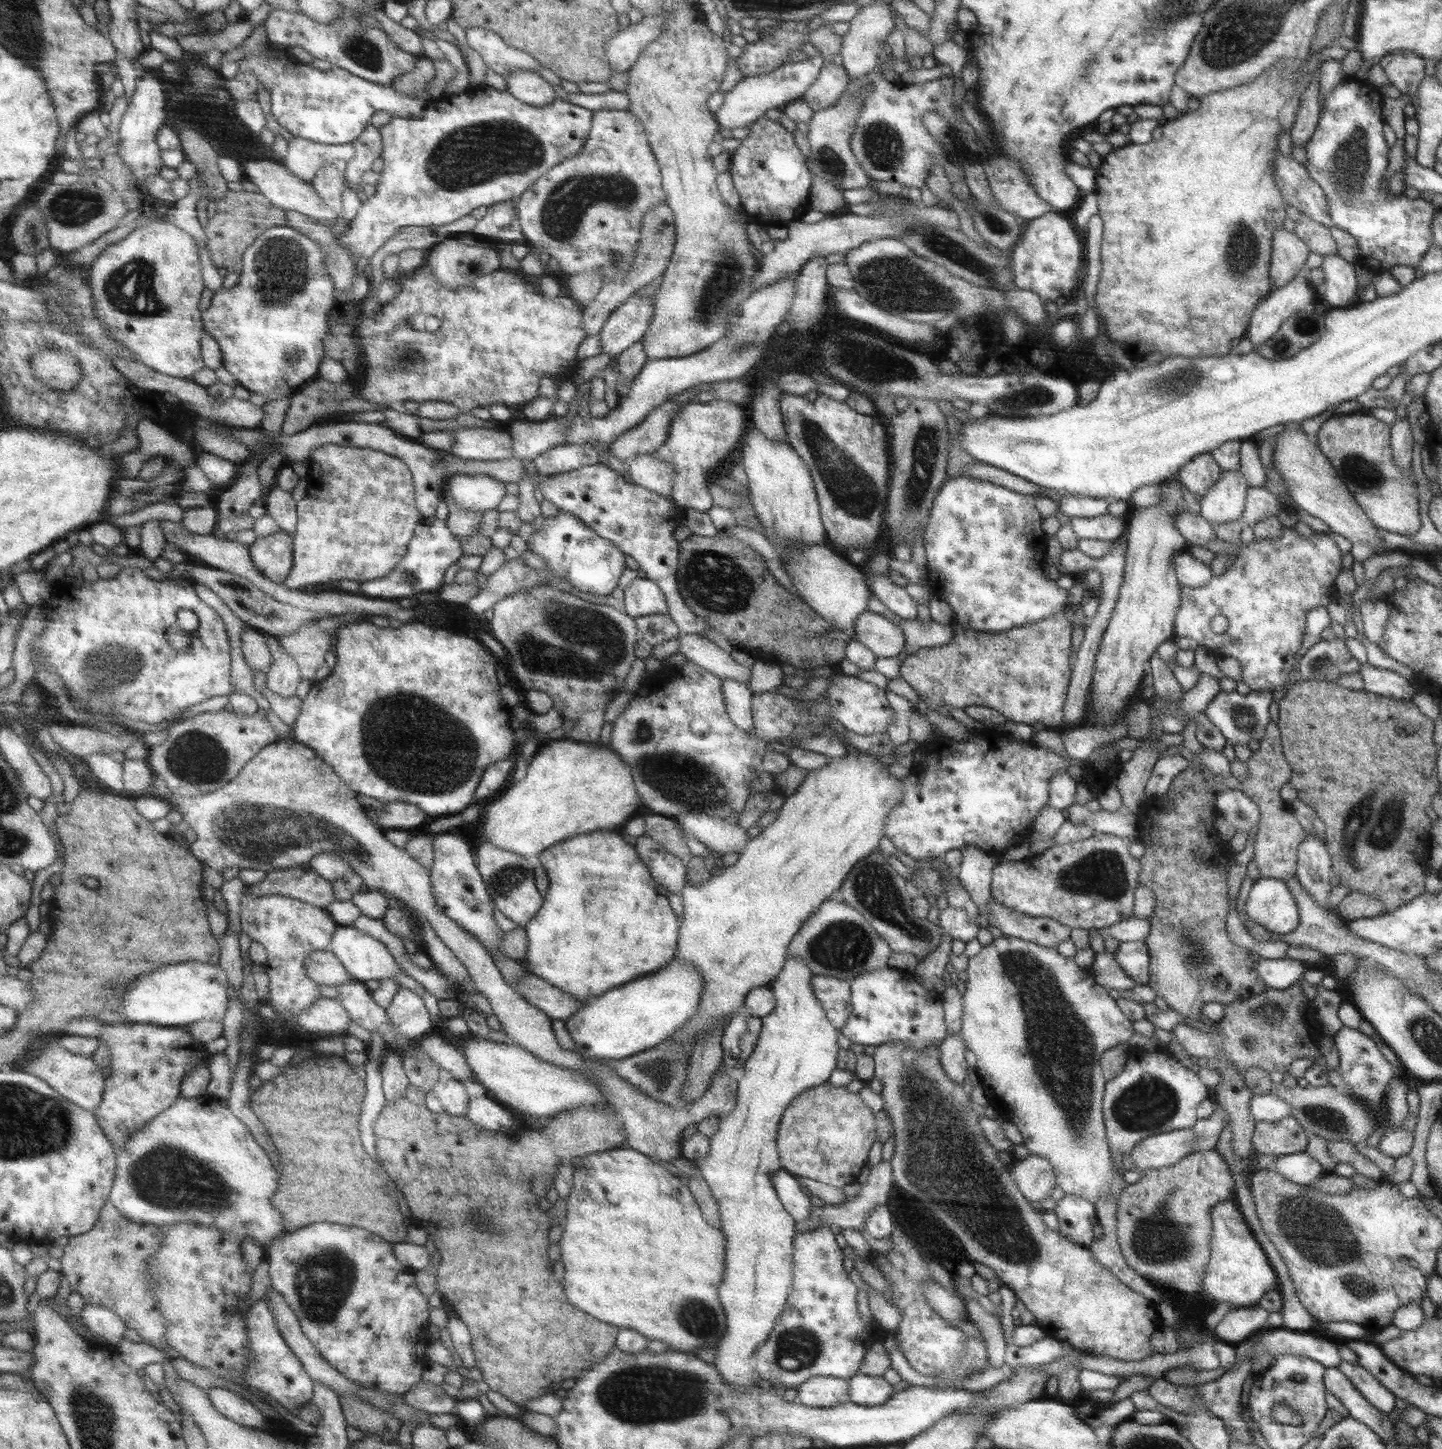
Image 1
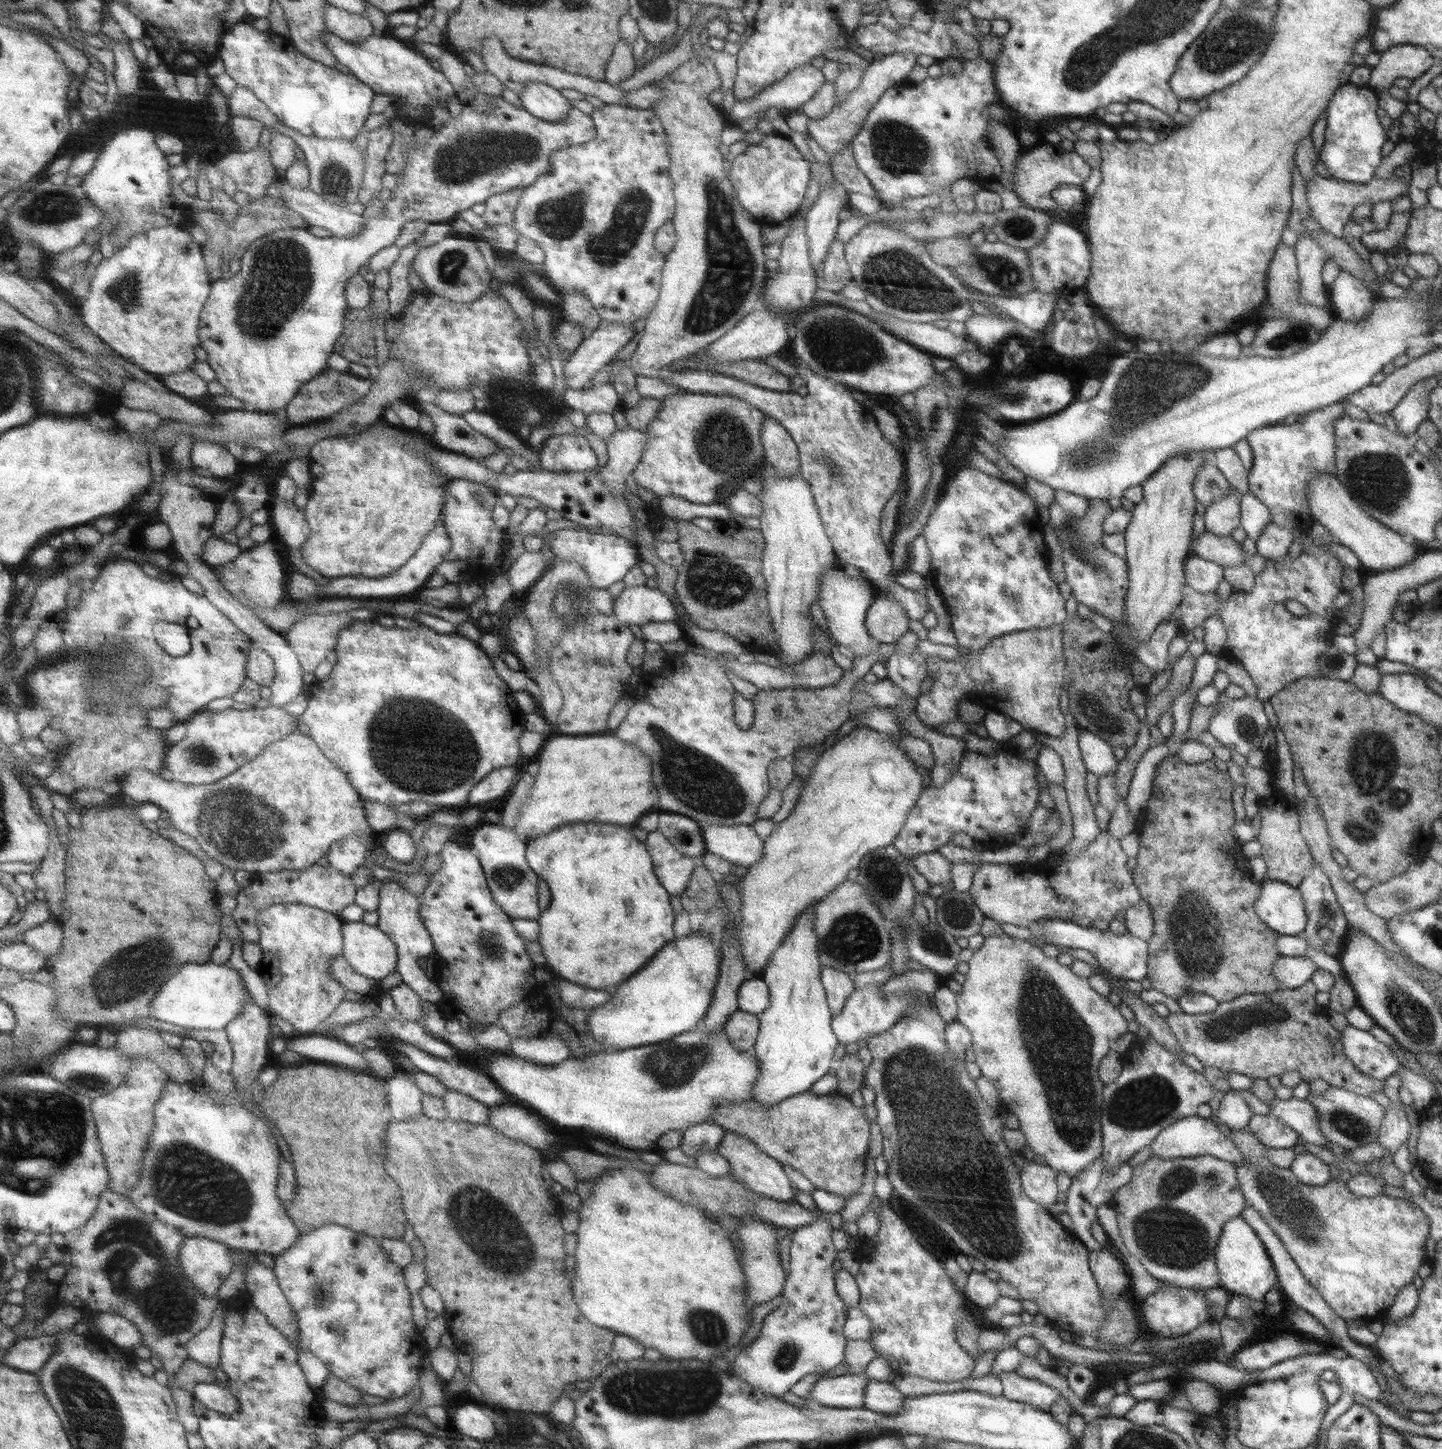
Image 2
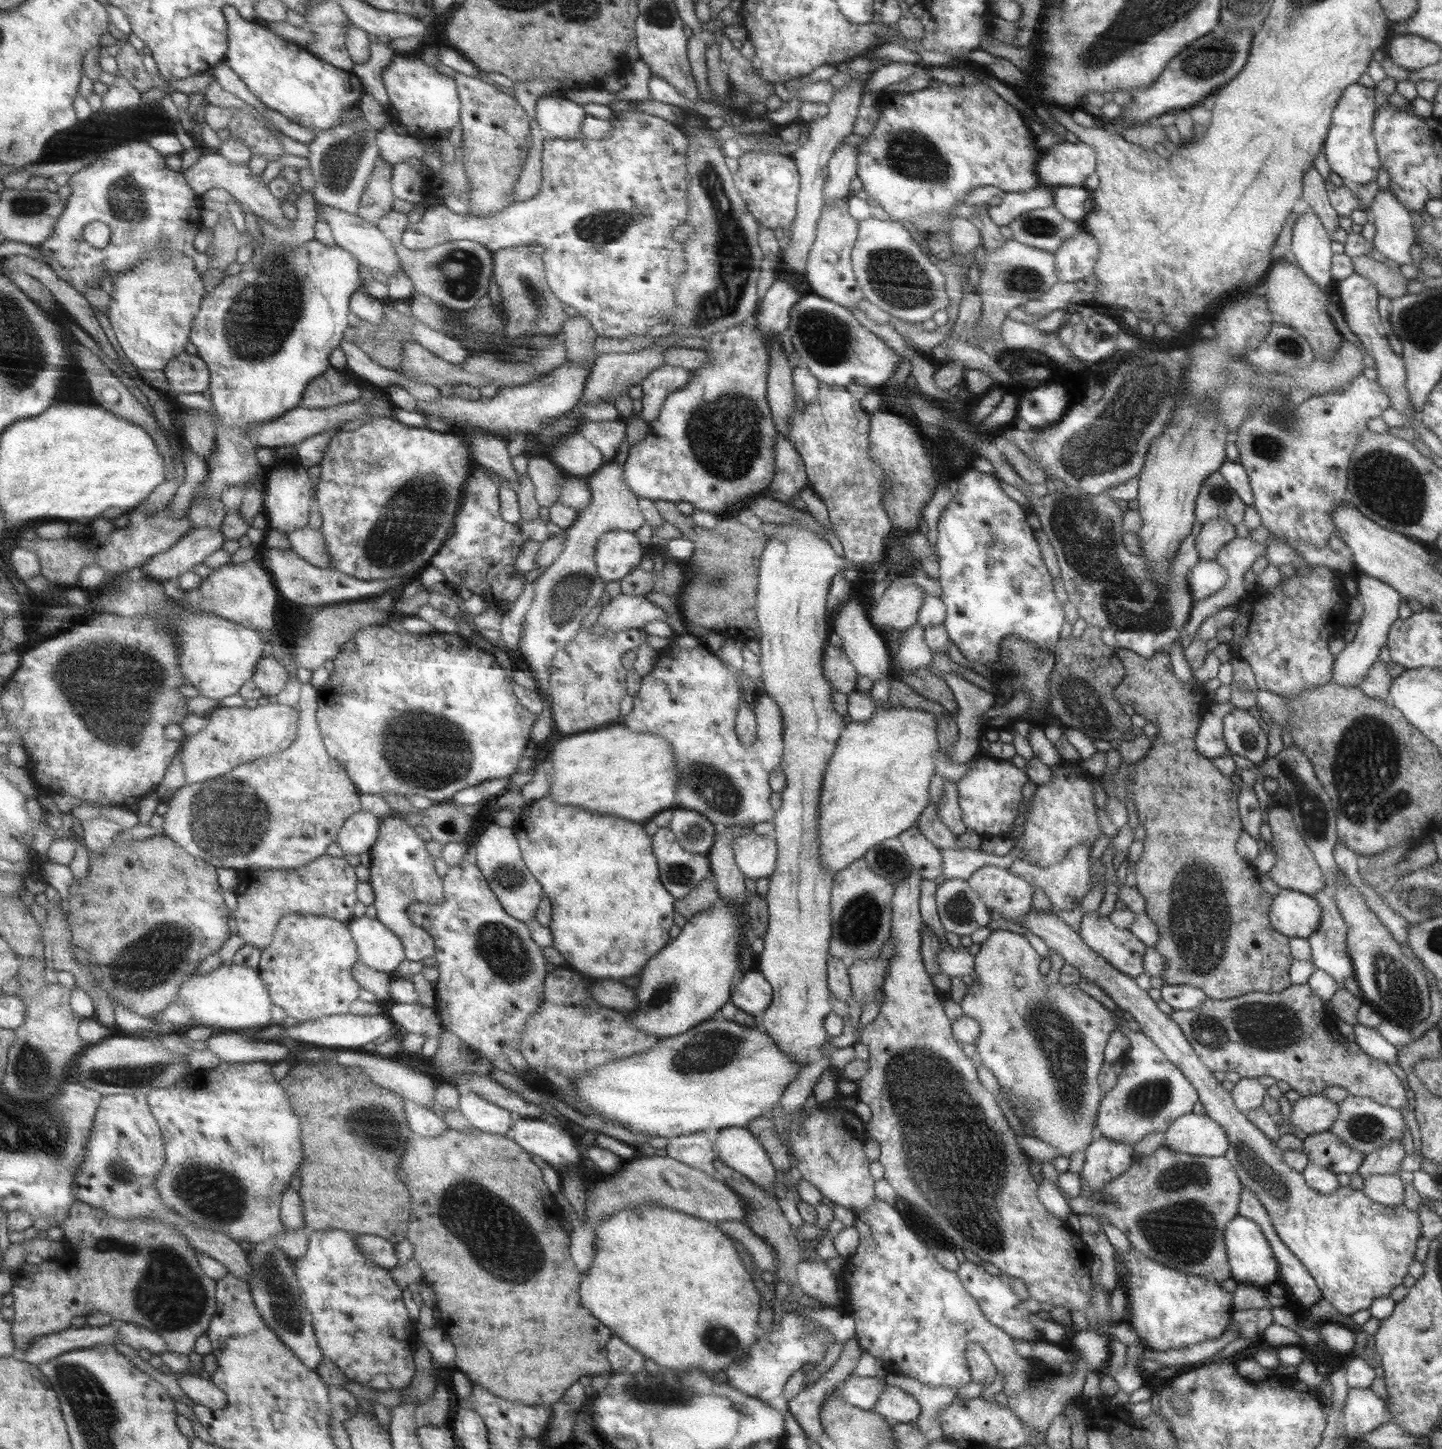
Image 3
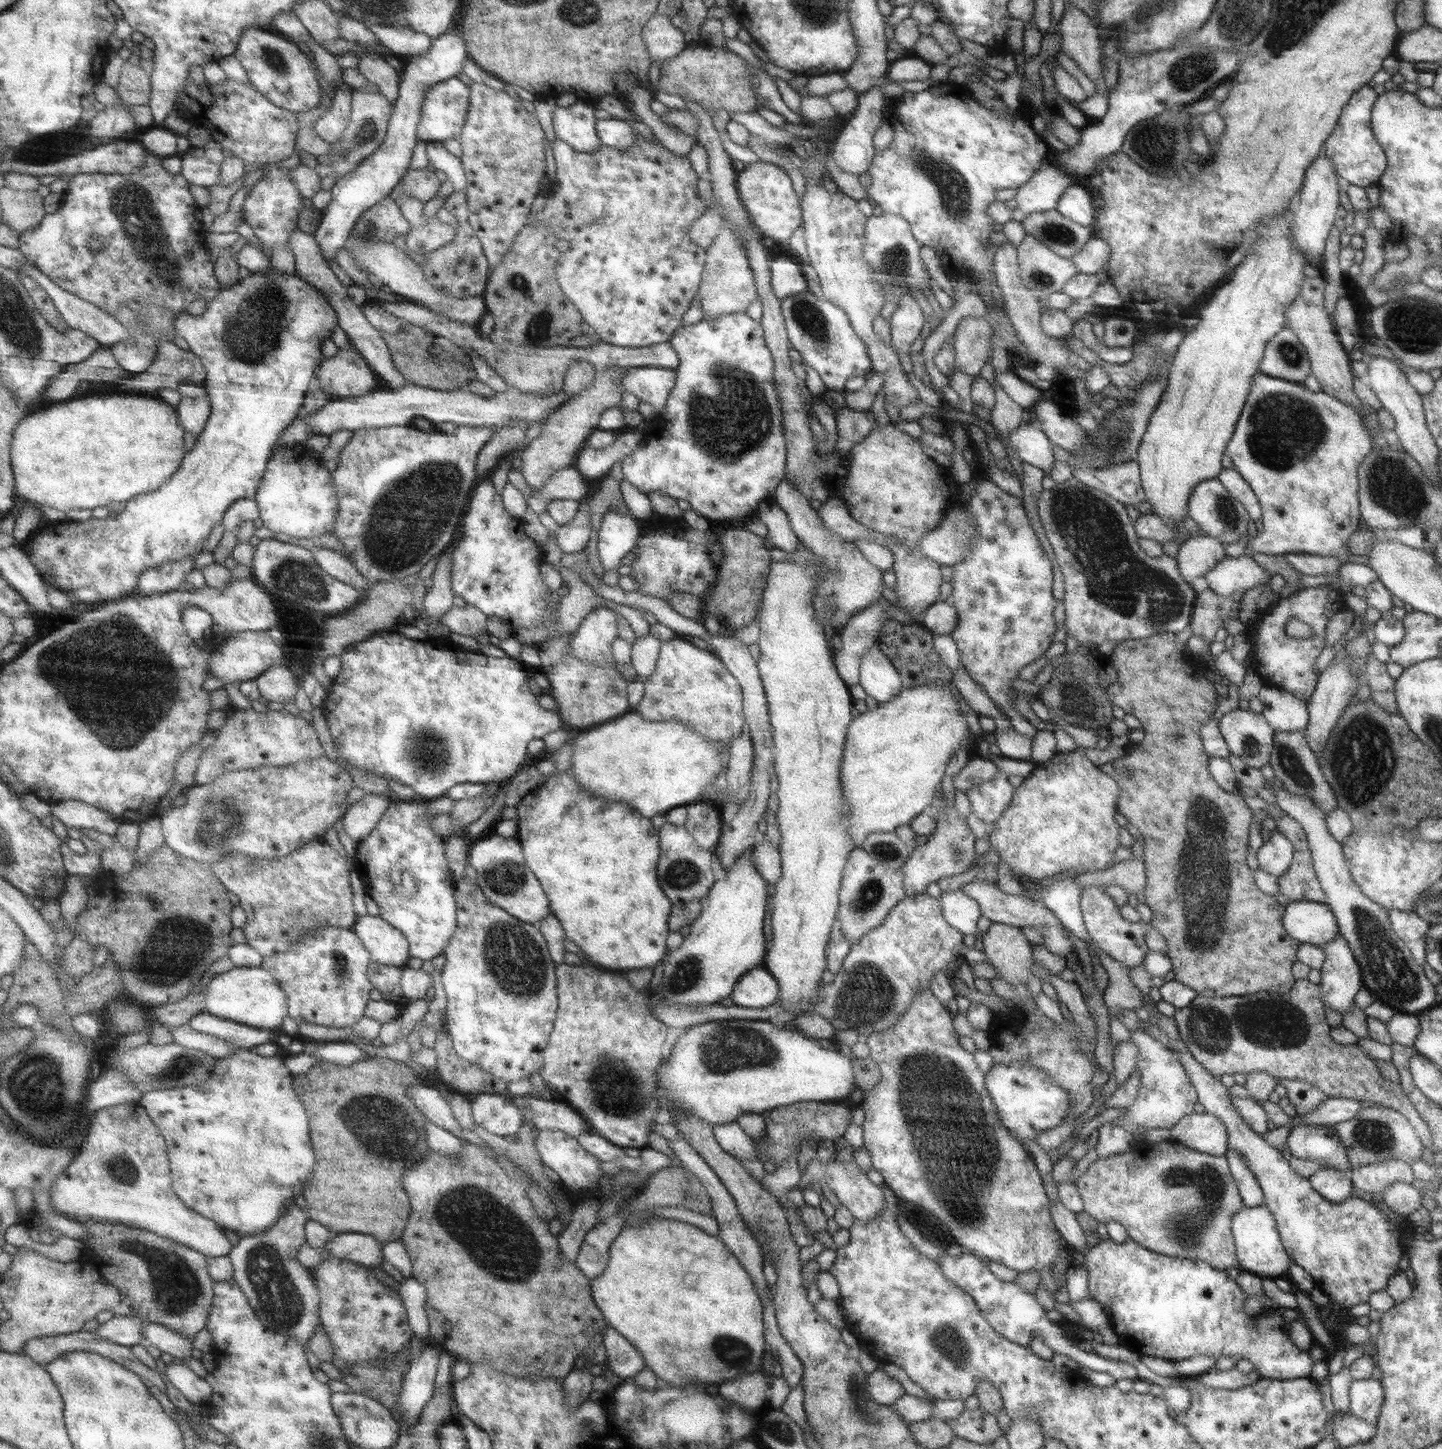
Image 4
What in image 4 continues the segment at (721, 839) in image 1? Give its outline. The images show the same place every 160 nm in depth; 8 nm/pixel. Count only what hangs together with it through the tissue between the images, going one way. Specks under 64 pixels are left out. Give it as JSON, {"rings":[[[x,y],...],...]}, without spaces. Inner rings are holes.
{"rings":[[[765,838],[754,845],[752,853],[752,863],[756,872],[764,878],[767,883],[776,885],[782,877],[781,854],[779,849]]]}

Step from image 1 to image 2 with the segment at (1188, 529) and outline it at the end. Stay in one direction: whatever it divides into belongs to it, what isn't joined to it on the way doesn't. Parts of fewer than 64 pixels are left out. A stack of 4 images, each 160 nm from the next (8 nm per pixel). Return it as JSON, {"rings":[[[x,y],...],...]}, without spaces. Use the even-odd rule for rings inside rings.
{"rings":[[[1204,530],[1202,535],[1193,538],[1192,549],[1196,556],[1214,561],[1226,569],[1245,562],[1242,543],[1236,542],[1231,536],[1220,537]]]}

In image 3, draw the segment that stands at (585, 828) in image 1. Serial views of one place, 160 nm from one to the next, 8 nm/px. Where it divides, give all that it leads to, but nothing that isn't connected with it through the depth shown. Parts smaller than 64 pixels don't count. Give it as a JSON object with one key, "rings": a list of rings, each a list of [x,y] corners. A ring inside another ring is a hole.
{"rings":[[[619,721],[602,730],[582,732],[558,740],[553,747],[550,761],[554,765],[550,796],[555,803],[613,814],[639,823],[645,823],[663,809],[675,808],[677,804],[679,774],[674,766],[674,752],[670,742],[657,734],[629,729],[624,722]]]}

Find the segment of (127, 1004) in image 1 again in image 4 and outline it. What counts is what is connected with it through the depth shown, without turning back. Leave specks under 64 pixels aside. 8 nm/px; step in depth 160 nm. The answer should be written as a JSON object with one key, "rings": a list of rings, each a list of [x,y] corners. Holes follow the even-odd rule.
{"rings":[[[236,967],[230,972],[220,974],[216,980],[208,981],[208,1003],[206,1003],[206,1012],[214,1013],[216,1016],[227,1018],[228,1020],[235,1020],[254,1026],[256,1028],[264,1028],[266,1030],[280,1030],[282,1031],[286,1024],[286,1019],[291,1016],[290,998],[288,992],[283,987],[283,984],[276,978],[276,975],[267,968],[262,967]]]}

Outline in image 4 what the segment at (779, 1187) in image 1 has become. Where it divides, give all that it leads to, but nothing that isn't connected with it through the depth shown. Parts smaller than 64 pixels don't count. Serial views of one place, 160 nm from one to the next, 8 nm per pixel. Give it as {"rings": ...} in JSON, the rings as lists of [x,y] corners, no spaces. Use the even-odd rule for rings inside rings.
{"rings":[[[725,1122],[713,1126],[713,1136],[718,1144],[738,1160],[760,1160],[752,1138],[736,1122]]]}

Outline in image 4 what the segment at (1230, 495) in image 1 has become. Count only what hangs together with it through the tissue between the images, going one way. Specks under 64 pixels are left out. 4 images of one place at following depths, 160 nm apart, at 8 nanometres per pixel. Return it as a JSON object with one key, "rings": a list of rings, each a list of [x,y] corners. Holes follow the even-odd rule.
{"rings":[[[1202,530],[1196,537],[1185,540],[1175,557],[1182,578],[1192,584],[1196,578],[1204,577],[1211,568],[1226,558],[1225,546],[1226,544],[1212,535],[1206,535]]]}

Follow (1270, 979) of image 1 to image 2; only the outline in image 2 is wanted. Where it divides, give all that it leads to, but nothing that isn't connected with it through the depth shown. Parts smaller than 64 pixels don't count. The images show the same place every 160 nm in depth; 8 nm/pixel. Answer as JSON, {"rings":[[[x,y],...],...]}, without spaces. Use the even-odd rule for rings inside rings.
{"rings":[[[1281,956],[1274,965],[1273,975],[1280,981],[1282,989],[1295,989],[1310,982],[1318,969],[1308,957]]]}

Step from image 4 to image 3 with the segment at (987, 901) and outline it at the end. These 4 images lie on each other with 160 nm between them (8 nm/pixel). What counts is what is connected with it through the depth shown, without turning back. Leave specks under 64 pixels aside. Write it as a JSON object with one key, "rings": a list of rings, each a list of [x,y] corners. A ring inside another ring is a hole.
{"rings":[[[1034,906],[1024,916],[1022,926],[1032,934],[1040,937],[1048,946],[1049,950],[1060,954],[1065,964],[1075,966],[1080,972],[1082,979],[1099,986],[1106,995],[1116,1003],[1120,1012],[1127,1011],[1134,1017],[1141,1027],[1141,1031],[1147,1034],[1166,1058],[1173,1062],[1192,1083],[1199,1094],[1199,1101],[1204,1105],[1206,1115],[1224,1127],[1228,1136],[1230,1148],[1225,1152],[1225,1157],[1232,1163],[1239,1179],[1244,1187],[1248,1187],[1260,1202],[1265,1206],[1273,1225],[1275,1226],[1281,1241],[1301,1260],[1301,1263],[1315,1278],[1318,1288],[1323,1297],[1332,1303],[1332,1306],[1343,1315],[1350,1316],[1358,1310],[1370,1308],[1375,1298],[1391,1296],[1395,1286],[1402,1285],[1402,1281],[1409,1273],[1409,1266],[1414,1262],[1416,1242],[1422,1236],[1420,1218],[1417,1212],[1412,1212],[1405,1207],[1386,1206],[1374,1202],[1368,1198],[1362,1190],[1351,1189],[1341,1186],[1332,1194],[1316,1192],[1308,1186],[1304,1175],[1296,1172],[1284,1162],[1283,1151],[1277,1144],[1269,1140],[1244,1113],[1241,1113],[1232,1098],[1231,1092],[1222,1087],[1214,1077],[1213,1072],[1199,1059],[1190,1041],[1182,1032],[1182,1029],[1167,1014],[1164,1014],[1157,1003],[1142,990],[1134,978],[1114,968],[1103,956],[1100,956],[1092,947],[1084,944],[1084,940],[1065,924],[1056,913],[1038,912]]]}

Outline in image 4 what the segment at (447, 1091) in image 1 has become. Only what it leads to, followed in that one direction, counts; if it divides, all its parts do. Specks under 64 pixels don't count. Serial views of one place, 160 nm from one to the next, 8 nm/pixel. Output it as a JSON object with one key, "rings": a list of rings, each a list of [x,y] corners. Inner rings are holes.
{"rings":[[[480,1093],[470,1096],[476,1124],[498,1138],[517,1134],[525,1123],[519,1106],[505,1094]]]}

